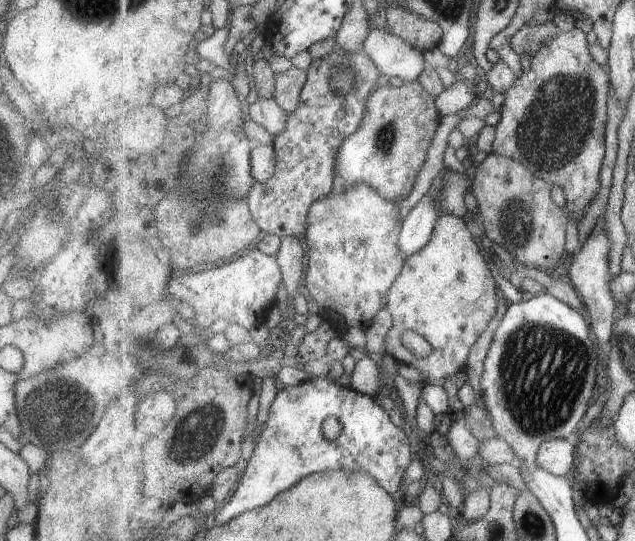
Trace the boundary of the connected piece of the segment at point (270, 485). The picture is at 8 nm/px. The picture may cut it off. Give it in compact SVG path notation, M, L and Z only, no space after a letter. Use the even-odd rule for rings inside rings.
M326 377L314 378L308 382L302 382L300 386L288 386L280 391L270 408L270 420L264 424L260 442L255 446L243 479L238 485L233 496L226 501L224 506L217 506L213 512L216 524L222 525L244 512L256 510L267 506L280 494L288 488L300 483L302 478L314 472L322 470L350 470L350 472L366 472L378 480L378 484L390 494L400 490L402 478L406 475L406 470L412 463L412 446L402 430L402 426L392 424L390 414L378 403L375 398L360 394L353 388L344 388L338 386L334 380ZM334 417L342 425L341 434L335 440L328 440L324 436L324 422L326 418Z

